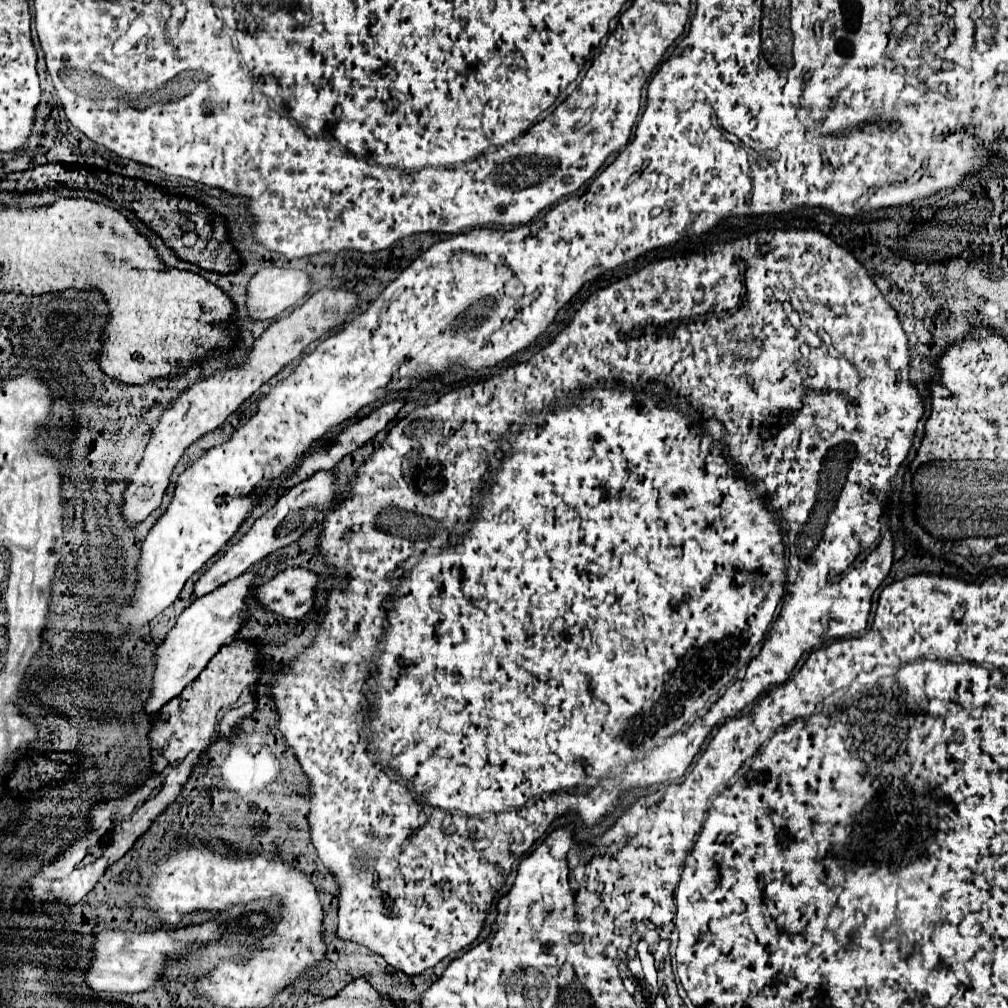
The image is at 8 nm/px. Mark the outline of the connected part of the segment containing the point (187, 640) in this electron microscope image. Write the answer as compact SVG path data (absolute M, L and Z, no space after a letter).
M247 571L245 575L225 583L225 587L217 587L217 591L193 601L175 621L173 629L163 637L159 645L155 645L155 671L151 681L151 697L143 703L143 711L147 715L157 713L167 701L183 691L187 683L197 679L197 675L207 667L209 659L217 655L221 645L245 623L245 597L255 587L257 573Z

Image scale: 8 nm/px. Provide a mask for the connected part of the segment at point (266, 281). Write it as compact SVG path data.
M283 267L259 269L247 283L247 317L253 321L275 319L301 301L309 287L305 271Z

